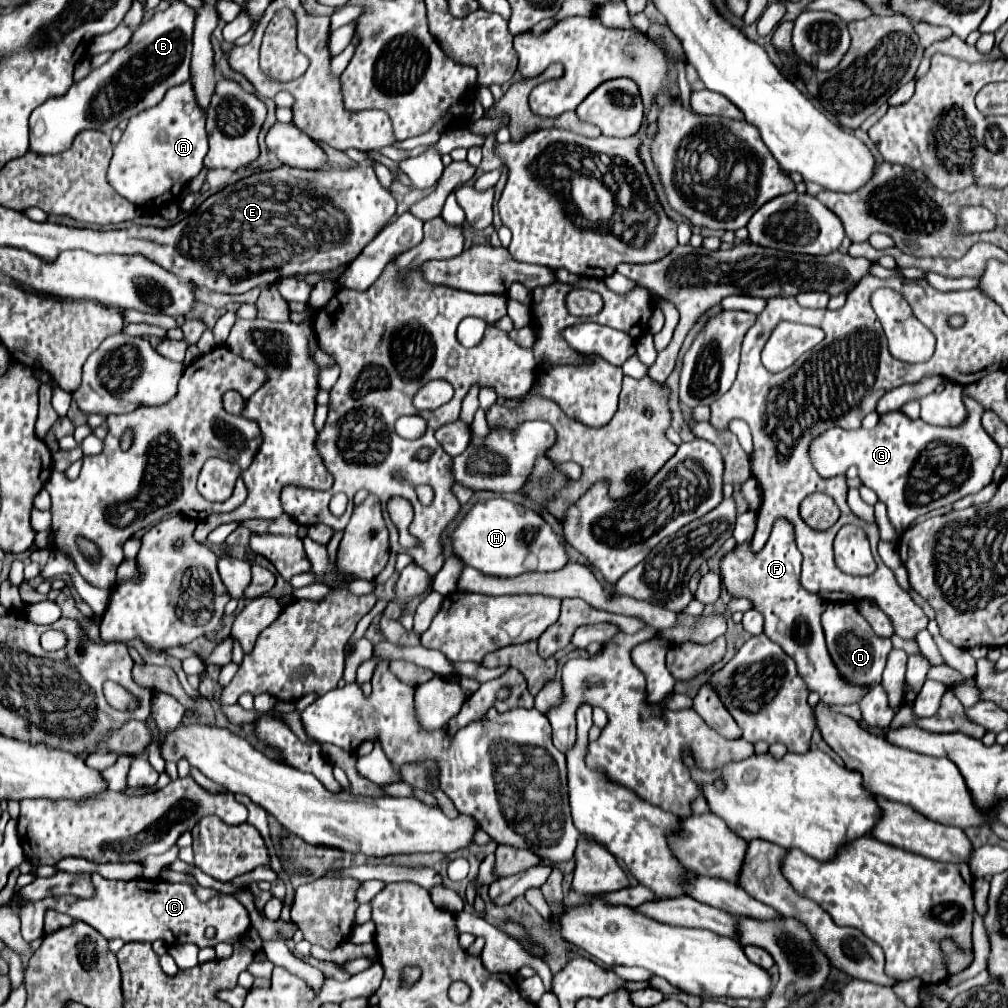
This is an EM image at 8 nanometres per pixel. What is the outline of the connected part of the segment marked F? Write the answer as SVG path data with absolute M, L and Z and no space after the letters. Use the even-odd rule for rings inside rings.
M777 519L775 525L773 525L773 531L771 531L771 537L767 541L767 545L759 551L759 553L753 553L749 543L729 551L723 561L721 561L721 577L727 585L727 591L733 595L733 597L747 597L755 603L755 609L763 613L765 617L765 635L777 643L795 663L797 663L797 671L799 675L803 677L803 681L807 683L807 687L811 691L817 691L821 701L827 703L827 705L849 705L849 703L857 703L861 701L869 689L865 687L855 687L847 681L843 681L827 653L827 647L825 647L825 637L823 637L823 627L821 627L821 613L825 611L825 601L819 599L819 595L813 595L809 591L805 591L799 583L799 573L801 573L801 553L795 545L795 535L793 535L793 527L789 521L785 519Z

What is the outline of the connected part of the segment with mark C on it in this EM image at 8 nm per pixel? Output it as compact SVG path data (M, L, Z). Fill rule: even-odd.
M93 873L95 895L81 899L75 895L47 897L39 903L23 903L21 911L21 937L25 941L35 941L43 935L43 919L49 909L57 913L67 913L75 921L83 921L97 929L105 939L121 937L123 941L149 941L163 939L167 945L175 943L195 943L197 947L215 947L219 941L239 941L249 929L249 913L235 899L217 895L209 901L199 901L195 887L189 883L165 883L161 879L131 879L131 881L109 881ZM215 927L215 937L205 937L205 929Z

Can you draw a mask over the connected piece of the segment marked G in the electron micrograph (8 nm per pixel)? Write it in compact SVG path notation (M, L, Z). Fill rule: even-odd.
M963 395L963 403L967 407L967 419L959 427L933 427L923 423L923 419L911 421L901 411L881 415L873 431L845 431L833 427L813 439L813 467L823 479L831 479L845 475L845 471L855 465L863 485L873 489L879 501L887 505L889 519L901 533L913 519L977 493L993 481L1001 449L983 431L983 407L967 395Z

